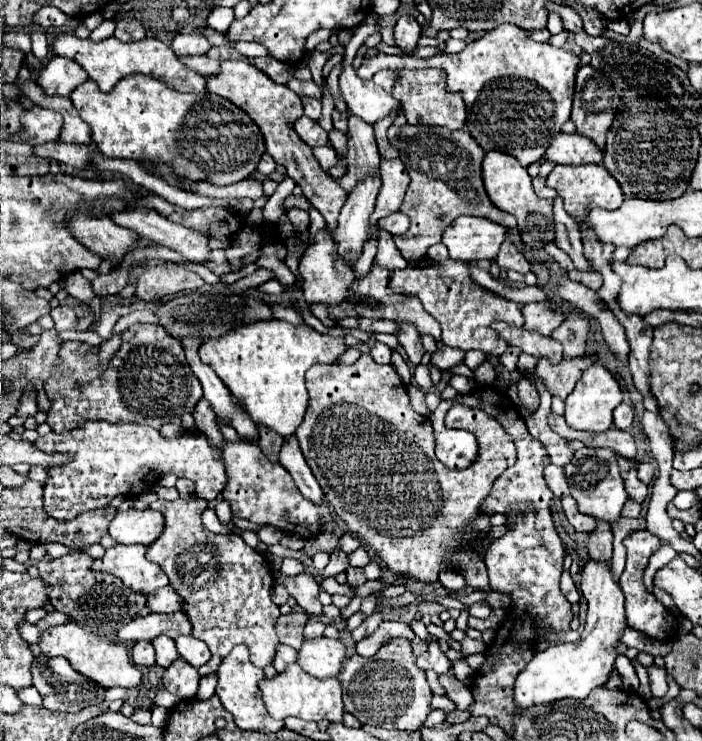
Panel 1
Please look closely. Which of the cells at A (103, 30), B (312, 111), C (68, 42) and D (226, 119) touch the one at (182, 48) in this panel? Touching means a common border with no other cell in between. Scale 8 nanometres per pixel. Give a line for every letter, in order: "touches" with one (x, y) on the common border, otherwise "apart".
A: apart
B: apart
C: touches (173, 50)
D: apart

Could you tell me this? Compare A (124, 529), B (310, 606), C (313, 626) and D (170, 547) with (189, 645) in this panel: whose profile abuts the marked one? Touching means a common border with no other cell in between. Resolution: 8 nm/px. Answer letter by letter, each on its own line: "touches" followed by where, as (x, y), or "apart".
A: apart
B: apart
C: apart
D: touches (203, 642)

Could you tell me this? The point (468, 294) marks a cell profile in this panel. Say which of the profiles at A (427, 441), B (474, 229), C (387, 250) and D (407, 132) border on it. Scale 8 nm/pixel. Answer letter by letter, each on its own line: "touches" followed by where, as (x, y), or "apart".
A: apart
B: touches (459, 260)
C: touches (399, 269)
D: touches (417, 260)

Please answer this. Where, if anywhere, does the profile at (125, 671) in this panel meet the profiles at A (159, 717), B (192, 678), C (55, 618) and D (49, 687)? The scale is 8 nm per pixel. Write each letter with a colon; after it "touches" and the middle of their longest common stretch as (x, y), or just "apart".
A: apart
B: apart
C: touches (55, 625)
D: touches (73, 669)

